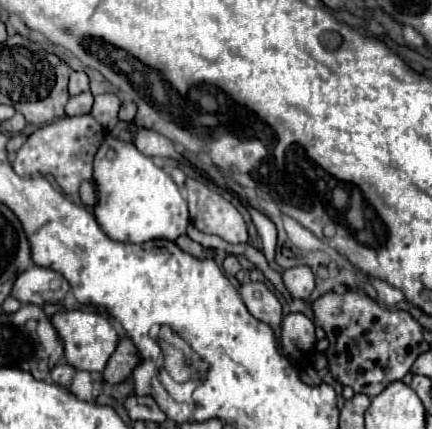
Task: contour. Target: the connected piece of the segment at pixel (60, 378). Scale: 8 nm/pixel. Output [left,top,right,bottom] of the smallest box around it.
[50,364,76,388]

